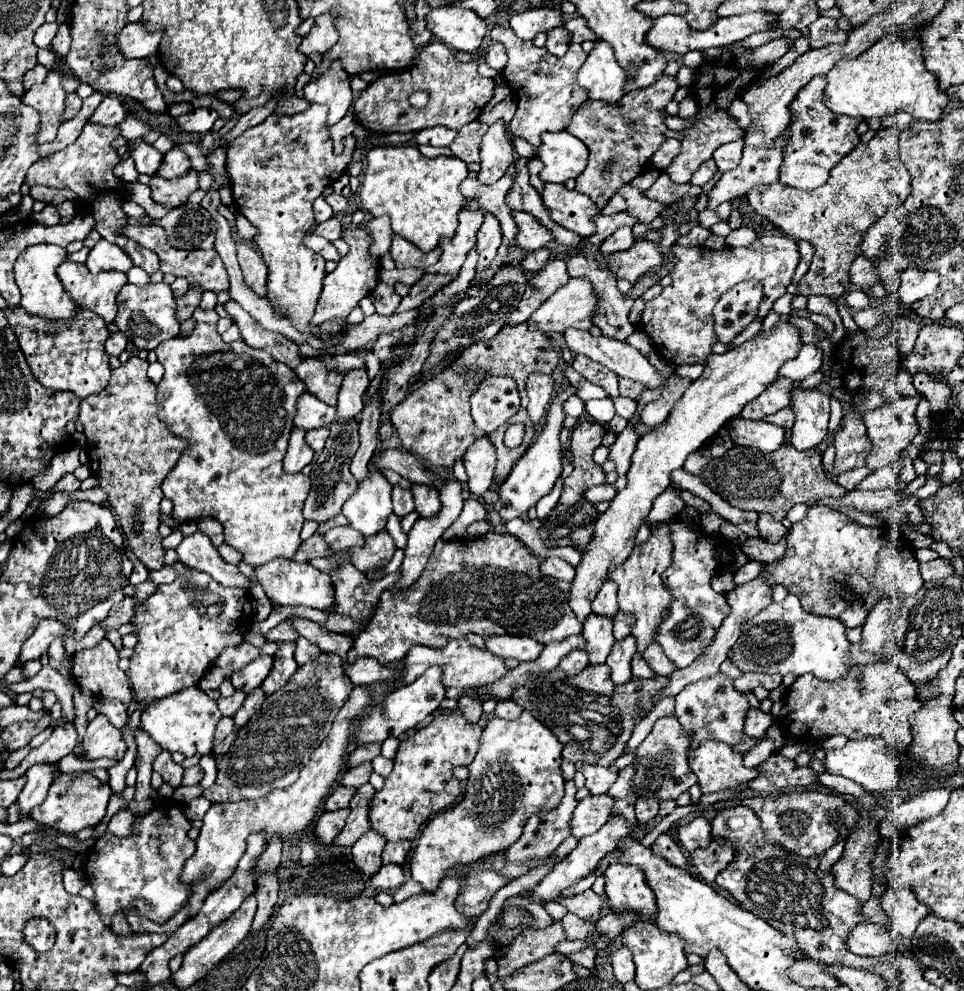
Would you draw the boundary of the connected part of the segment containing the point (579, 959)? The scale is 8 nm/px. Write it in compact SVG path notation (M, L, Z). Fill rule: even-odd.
M587 946L587 948L583 948L583 950L575 952L575 954L569 954L567 958L569 958L573 964L581 964L581 966L585 966L585 968L591 968L591 966L595 964L595 956L597 956L597 952L595 952L591 946Z

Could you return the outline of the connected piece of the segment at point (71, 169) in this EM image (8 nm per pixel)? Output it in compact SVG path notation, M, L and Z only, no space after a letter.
M87 122L79 134L79 138L67 146L63 152L57 152L55 156L49 156L47 160L37 160L29 170L27 170L27 178L25 182L29 186L35 184L43 184L43 186L51 186L51 188L67 188L73 190L75 194L79 194L77 202L81 202L85 206L85 210L95 216L95 230L109 242L115 242L119 248L123 248L123 252L127 252L127 256L133 260L135 266L143 268L149 276L153 272L159 270L159 258L155 252L145 250L143 246L135 244L133 240L127 240L125 236L115 236L115 230L121 226L127 226L127 216L121 210L121 200L125 198L125 184L115 178L113 168L119 162L117 150L111 146L113 138L119 136L117 126L115 128L101 128L97 124Z

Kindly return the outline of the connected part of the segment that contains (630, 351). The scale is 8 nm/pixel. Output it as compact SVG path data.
M569 328L565 332L565 340L573 354L585 354L591 360L607 366L621 378L639 380L649 388L661 386L661 376L655 370L655 366L651 366L637 348L625 342L613 338L609 340L607 336L595 338L587 330L575 330L575 328Z

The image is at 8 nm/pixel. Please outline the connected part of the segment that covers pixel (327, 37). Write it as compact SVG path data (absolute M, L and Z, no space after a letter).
M323 14L323 16L317 16L315 18L315 26L309 30L309 34L303 38L303 42L299 44L299 50L303 54L313 54L313 52L319 52L319 54L325 54L335 42L337 42L339 34L335 30L335 24L333 24L333 16L329 14Z

